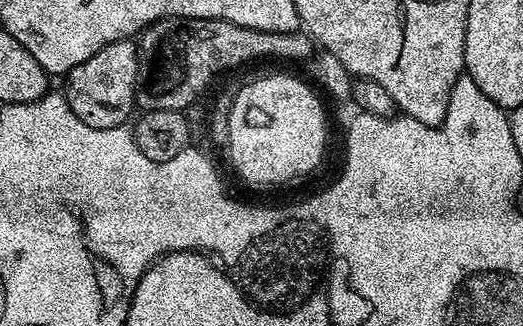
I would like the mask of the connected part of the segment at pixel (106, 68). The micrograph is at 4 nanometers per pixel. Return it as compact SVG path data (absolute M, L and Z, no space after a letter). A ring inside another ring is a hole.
M129 38L110 42L110 46L102 46L102 50L98 50L98 54L94 54L94 58L86 58L86 62L82 66L74 66L74 70L66 73L62 95L68 99L70 110L74 110L74 114L78 114L78 118L82 118L82 122L86 122L86 126L118 128L129 123L128 115L136 108L136 80L139 76L140 57L137 41Z

